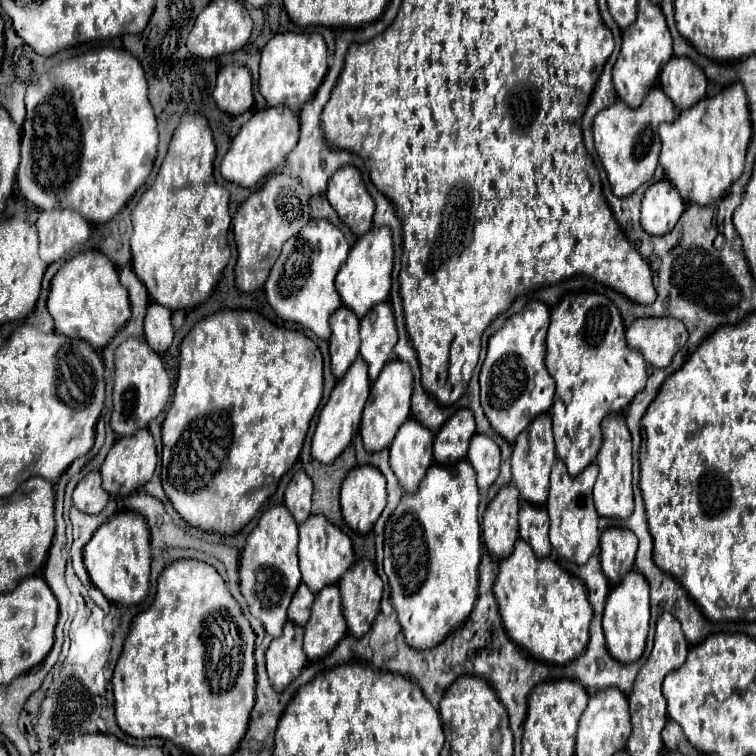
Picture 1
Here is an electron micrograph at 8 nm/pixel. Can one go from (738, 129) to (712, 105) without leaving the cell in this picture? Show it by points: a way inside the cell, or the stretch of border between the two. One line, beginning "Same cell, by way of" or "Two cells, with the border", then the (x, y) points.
Same cell, by way of (723, 122)

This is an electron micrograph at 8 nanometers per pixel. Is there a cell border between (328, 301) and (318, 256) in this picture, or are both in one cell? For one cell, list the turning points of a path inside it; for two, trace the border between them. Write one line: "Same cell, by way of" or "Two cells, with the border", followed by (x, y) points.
Same cell, by way of (322, 279)

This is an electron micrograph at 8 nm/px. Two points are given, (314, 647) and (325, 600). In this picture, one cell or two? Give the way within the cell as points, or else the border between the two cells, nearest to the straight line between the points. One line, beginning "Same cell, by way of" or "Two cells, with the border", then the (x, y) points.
Same cell, by way of (312, 624)

